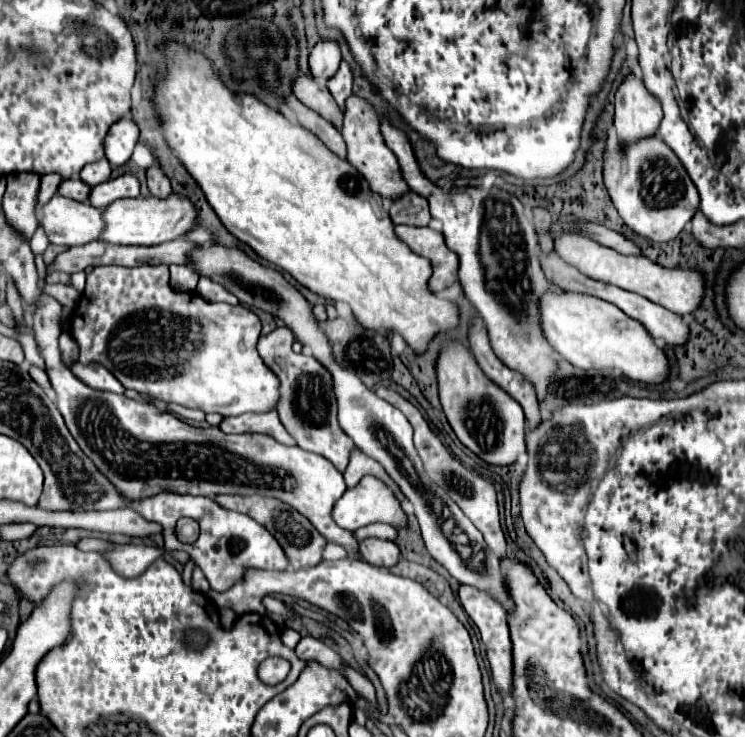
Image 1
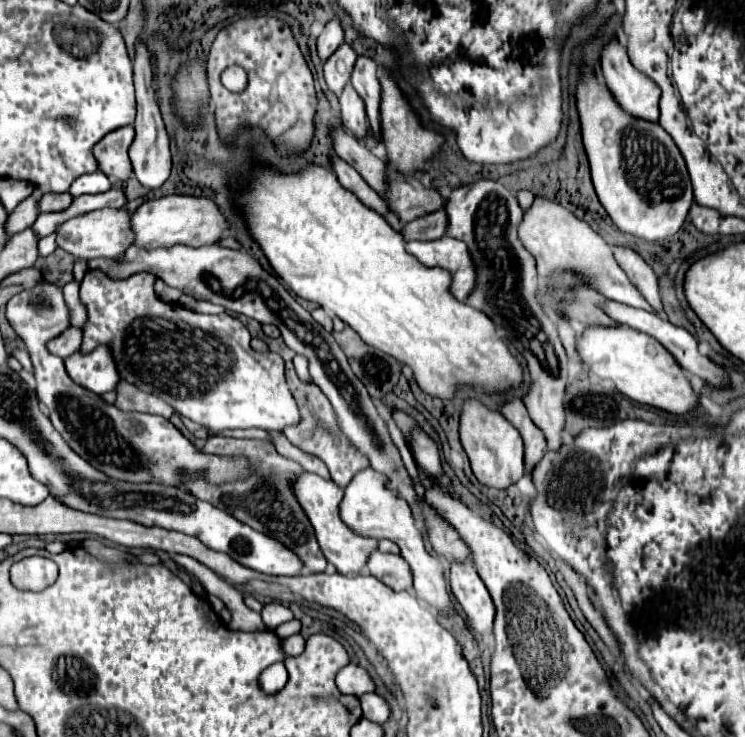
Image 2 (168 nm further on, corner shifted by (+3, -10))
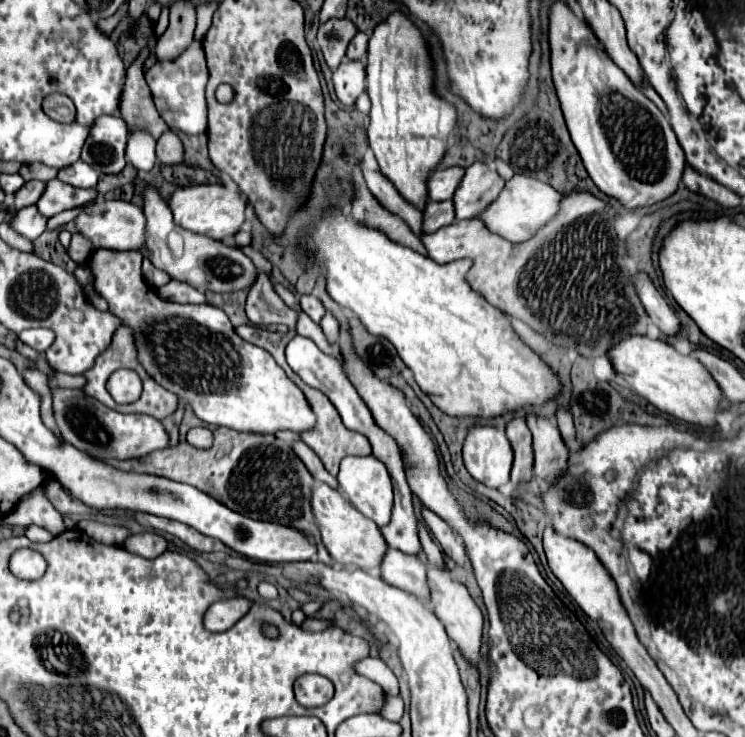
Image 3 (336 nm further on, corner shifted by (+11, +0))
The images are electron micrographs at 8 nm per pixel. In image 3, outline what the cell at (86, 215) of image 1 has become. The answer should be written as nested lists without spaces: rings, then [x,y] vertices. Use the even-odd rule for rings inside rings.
[[[112,199],[112,201],[96,201],[90,207],[84,207],[76,219],[74,227],[76,233],[84,235],[94,247],[104,247],[104,249],[114,249],[114,251],[136,251],[140,249],[144,241],[144,215],[142,209],[136,207],[134,203],[122,201],[122,199]]]

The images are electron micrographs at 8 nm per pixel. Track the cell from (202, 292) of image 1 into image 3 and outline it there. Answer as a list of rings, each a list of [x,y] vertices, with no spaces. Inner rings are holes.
[[[170,281],[162,289],[158,289],[160,297],[176,303],[206,303],[206,295],[192,289],[190,285],[184,285],[180,281]]]

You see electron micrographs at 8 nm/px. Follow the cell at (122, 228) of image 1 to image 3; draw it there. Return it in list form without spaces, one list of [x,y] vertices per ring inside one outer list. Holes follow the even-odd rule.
[[[190,185],[190,187],[178,187],[168,199],[168,207],[172,209],[174,223],[180,225],[182,229],[188,229],[198,235],[206,235],[210,239],[222,241],[232,237],[240,225],[244,223],[244,209],[246,209],[246,199],[230,191],[224,185]]]

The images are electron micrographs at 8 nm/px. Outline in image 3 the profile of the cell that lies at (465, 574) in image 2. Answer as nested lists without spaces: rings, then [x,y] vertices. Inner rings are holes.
[[[422,509],[422,517],[424,517],[424,523],[428,525],[428,529],[432,531],[432,535],[436,537],[436,541],[440,543],[444,555],[448,555],[458,567],[470,569],[470,561],[464,551],[464,545],[462,545],[460,537],[450,529],[450,525],[426,509]]]

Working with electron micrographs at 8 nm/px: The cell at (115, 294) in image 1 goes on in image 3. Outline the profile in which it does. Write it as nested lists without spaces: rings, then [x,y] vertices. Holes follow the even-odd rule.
[[[96,249],[88,261],[88,267],[94,277],[96,293],[108,301],[108,311],[116,315],[124,327],[132,329],[138,361],[146,373],[166,391],[186,401],[204,423],[254,433],[274,433],[278,429],[300,433],[310,429],[314,423],[314,413],[308,401],[304,401],[302,391],[276,365],[274,357],[266,349],[240,339],[222,309],[214,305],[182,305],[160,299],[142,277],[142,259],[144,257],[140,251]]]

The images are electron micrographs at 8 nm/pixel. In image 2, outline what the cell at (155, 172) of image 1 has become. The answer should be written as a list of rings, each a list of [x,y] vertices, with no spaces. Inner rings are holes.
[[[138,37],[136,43],[136,59],[134,59],[134,87],[136,87],[136,103],[138,103],[138,115],[136,115],[136,137],[130,147],[130,159],[134,165],[136,179],[146,189],[158,189],[170,175],[172,159],[170,159],[170,145],[168,145],[168,133],[160,115],[160,107],[156,103],[154,87],[152,87],[152,69],[150,69],[150,49],[148,45]]]

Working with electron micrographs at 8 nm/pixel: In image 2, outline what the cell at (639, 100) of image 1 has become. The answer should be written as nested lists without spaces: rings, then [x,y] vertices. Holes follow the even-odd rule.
[[[616,37],[610,39],[602,49],[602,73],[606,77],[606,83],[608,83],[610,91],[616,97],[616,101],[622,105],[622,109],[626,109],[634,117],[642,117],[642,119],[648,119],[648,121],[658,121],[660,89],[656,87],[656,83],[652,83],[648,79],[648,75],[644,75],[642,71],[636,71],[636,67],[632,67],[632,63],[628,59],[628,53],[626,53],[626,47]]]

